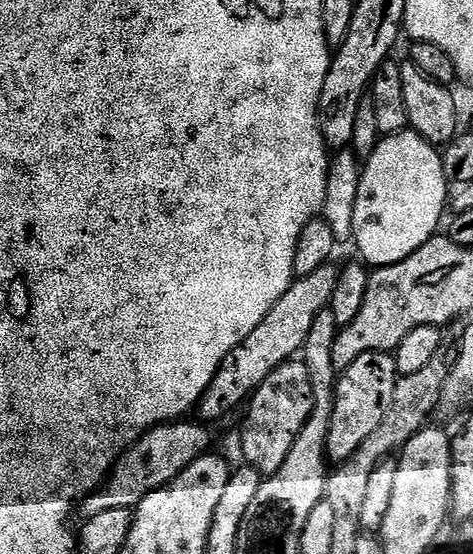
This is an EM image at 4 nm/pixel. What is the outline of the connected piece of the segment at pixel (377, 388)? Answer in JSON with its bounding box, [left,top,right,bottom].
[326,351,399,464]

